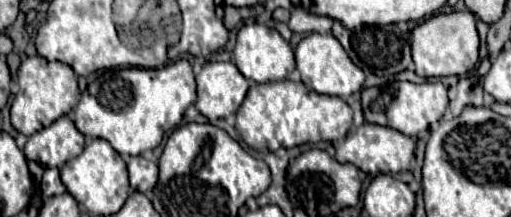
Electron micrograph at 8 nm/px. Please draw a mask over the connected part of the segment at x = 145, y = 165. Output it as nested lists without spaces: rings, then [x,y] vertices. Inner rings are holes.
[[[129,156],[125,158],[131,188],[137,192],[149,192],[157,184],[157,162],[145,156]]]

